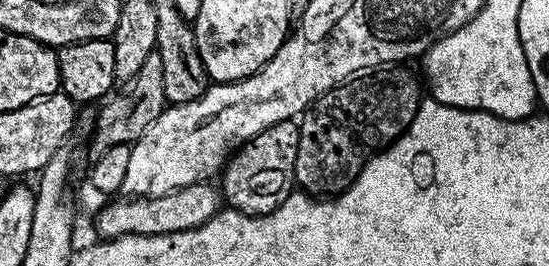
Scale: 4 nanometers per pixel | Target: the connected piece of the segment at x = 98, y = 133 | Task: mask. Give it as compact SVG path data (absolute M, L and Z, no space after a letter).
M159 52L146 56L142 68L138 68L138 76L134 76L121 90L124 90L121 94L113 93L99 107L101 110L96 118L96 131L92 134L93 155L136 142L142 132L146 132L146 128L150 128L150 124L154 124L154 120L158 120L158 116L166 109L166 88L162 88L162 56Z

